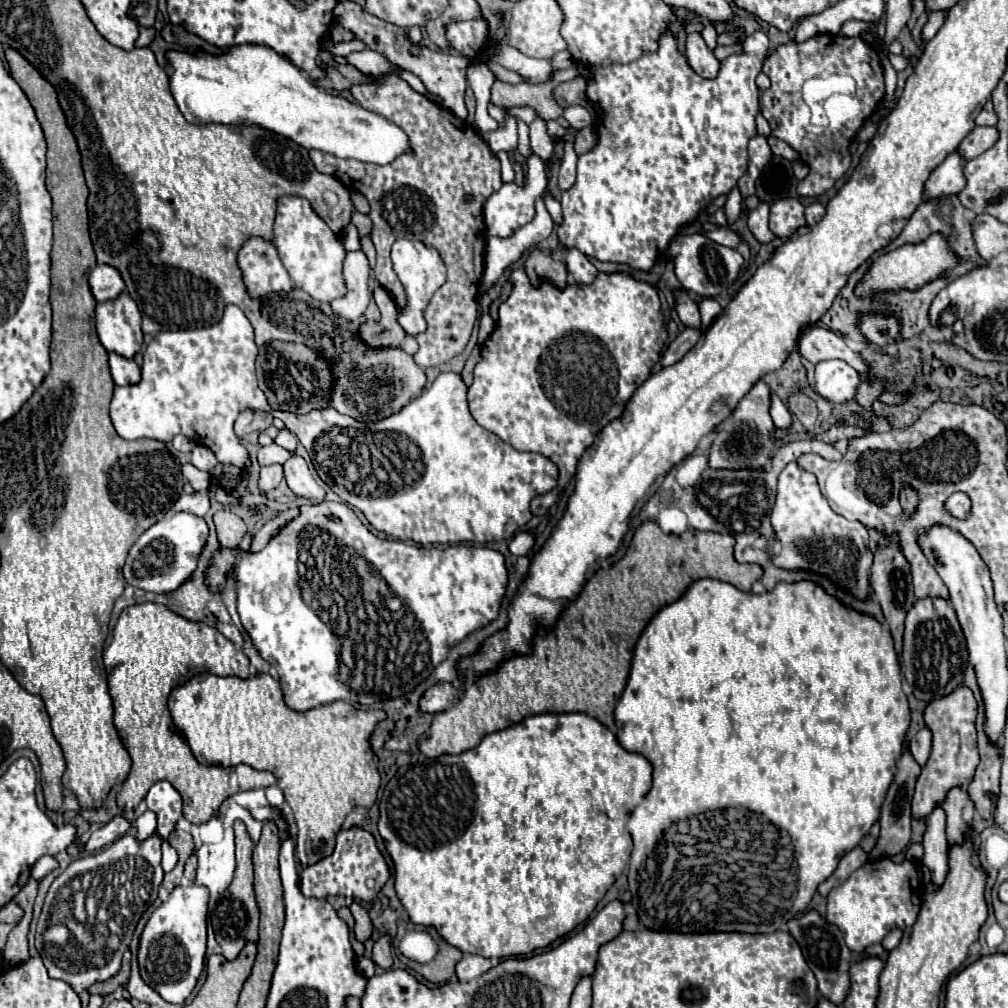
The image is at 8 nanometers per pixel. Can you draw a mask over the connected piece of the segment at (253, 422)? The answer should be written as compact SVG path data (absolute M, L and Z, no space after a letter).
M243 410L239 414L239 418L235 420L235 434L237 436L245 436L249 432L263 432L265 428L271 426L271 414L261 412L261 410Z

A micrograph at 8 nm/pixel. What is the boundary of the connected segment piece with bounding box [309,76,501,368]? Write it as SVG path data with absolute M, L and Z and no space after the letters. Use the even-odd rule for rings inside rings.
M383 76L381 80L381 84L353 86L351 94L361 108L381 114L389 122L401 126L401 130L409 136L411 152L399 154L385 166L357 162L355 158L337 158L321 150L311 150L309 156L319 172L335 176L343 186L351 182L351 190L361 192L369 200L369 218L373 220L371 240L377 250L375 278L391 296L395 306L405 306L405 288L391 264L393 242L397 238L419 240L441 254L447 268L447 280L425 308L427 330L413 336L419 344L413 360L421 368L429 368L459 356L471 338L471 330L477 320L475 296L485 264L483 208L489 196L501 188L501 164L475 128L457 120L451 110L417 94L397 76ZM469 195L473 197L471 202L467 200Z

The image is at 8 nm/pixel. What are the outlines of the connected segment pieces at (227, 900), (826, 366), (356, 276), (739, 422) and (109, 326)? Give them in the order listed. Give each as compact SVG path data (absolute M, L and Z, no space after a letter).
M241 820L235 822L235 844L237 844L237 868L235 868L235 878L225 890L223 898L217 902L215 910L211 912L211 926L215 930L217 944L223 950L223 956L227 960L235 960L241 948L247 942L257 942L257 926L259 926L259 908L255 902L253 894L253 864L251 864L251 852L253 852L253 842L245 830L245 824Z
M825 360L815 364L817 394L831 402L849 402L859 382L857 370L841 360Z
M363 250L345 252L343 262L343 278L347 292L341 298L331 302L331 308L345 320L361 320L367 304L371 300L367 280L369 280L369 264Z
M759 380L751 392L733 410L733 418L727 418L717 430L709 452L711 468L765 468L771 458L773 446L773 420L769 416L769 386Z
M121 292L109 302L99 302L97 314L97 334L101 344L109 352L117 352L125 358L133 358L141 344L141 312L129 294Z

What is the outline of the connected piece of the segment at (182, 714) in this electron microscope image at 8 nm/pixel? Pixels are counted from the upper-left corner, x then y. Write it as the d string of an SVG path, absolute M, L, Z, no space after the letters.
M203 672L189 682L171 690L169 710L175 726L183 732L195 758L201 764L237 766L249 764L257 770L269 770L283 788L285 800L293 810L297 826L295 854L301 864L315 864L329 856L335 848L335 836L341 830L345 816L355 806L373 806L379 790L377 760L369 748L369 734L385 718L381 710L357 710L351 704L337 700L317 706L307 712L297 712L281 700L279 682L271 674L257 674L247 680L237 676L215 676Z

